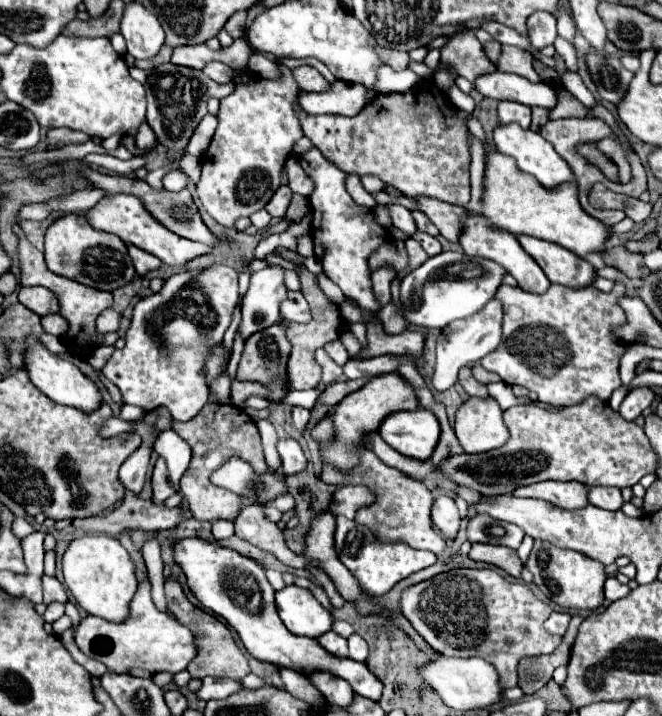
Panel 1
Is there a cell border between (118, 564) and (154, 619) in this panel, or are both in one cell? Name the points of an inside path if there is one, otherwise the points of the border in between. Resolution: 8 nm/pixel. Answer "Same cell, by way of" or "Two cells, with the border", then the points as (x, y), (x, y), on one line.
Two cells, with the border (89, 615), (98, 616), (98, 618), (103, 618), (113, 623), (125, 622), (128, 616), (130, 616), (130, 602), (134, 599), (140, 582)

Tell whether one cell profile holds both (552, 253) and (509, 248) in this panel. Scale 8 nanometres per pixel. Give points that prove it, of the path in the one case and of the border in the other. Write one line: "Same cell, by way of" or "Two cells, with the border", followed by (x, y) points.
Two cells, with the border (517, 235), (517, 241), (520, 243), (520, 246), (534, 258), (551, 284)

